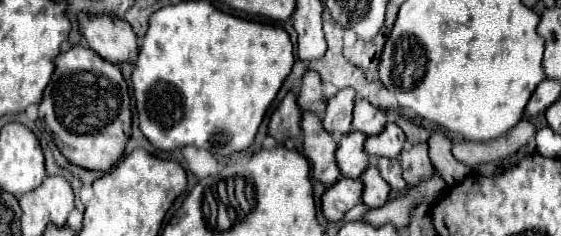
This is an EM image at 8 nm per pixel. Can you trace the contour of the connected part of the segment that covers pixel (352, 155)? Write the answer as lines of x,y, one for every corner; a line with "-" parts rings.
350,132
344,134
338,140
336,148
336,164
346,178
358,178
366,166
368,166
368,156
364,152
364,140
366,134
362,132

